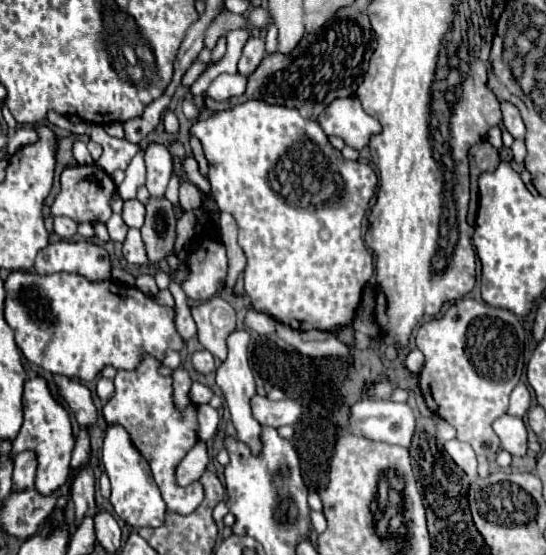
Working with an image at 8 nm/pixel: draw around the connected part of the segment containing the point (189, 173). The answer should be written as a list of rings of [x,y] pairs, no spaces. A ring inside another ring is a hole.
[[[189,154],[189,156],[185,158],[185,162],[183,162],[183,180],[193,182],[205,195],[211,192],[209,180],[199,172],[199,164],[197,164],[197,160],[193,158],[193,154]]]

